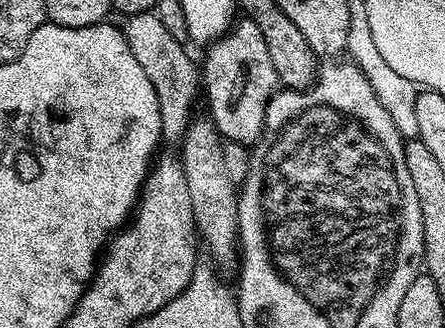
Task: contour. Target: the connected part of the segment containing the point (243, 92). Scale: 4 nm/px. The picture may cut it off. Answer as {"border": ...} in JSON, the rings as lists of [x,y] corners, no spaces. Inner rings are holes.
{"border":[[[241,17],[223,38],[211,43],[207,50],[204,66],[202,62],[202,90],[205,95],[208,93],[209,112],[207,113],[210,115],[211,122],[224,140],[245,144],[255,143],[264,127],[268,101],[278,90],[274,63],[270,60],[270,52],[266,52],[266,40],[262,36],[262,31],[258,29],[258,24],[254,24],[252,18]]]}

